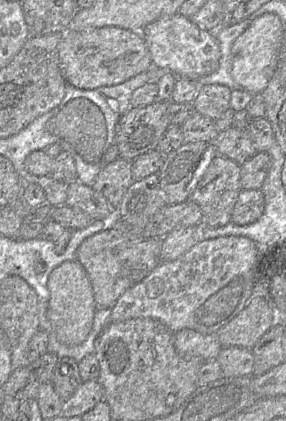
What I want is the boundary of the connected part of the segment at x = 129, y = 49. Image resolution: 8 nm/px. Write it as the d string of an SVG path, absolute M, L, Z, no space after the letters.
M116 26L67 31L58 44L58 54L66 82L84 90L119 85L152 68L151 54L141 32Z

